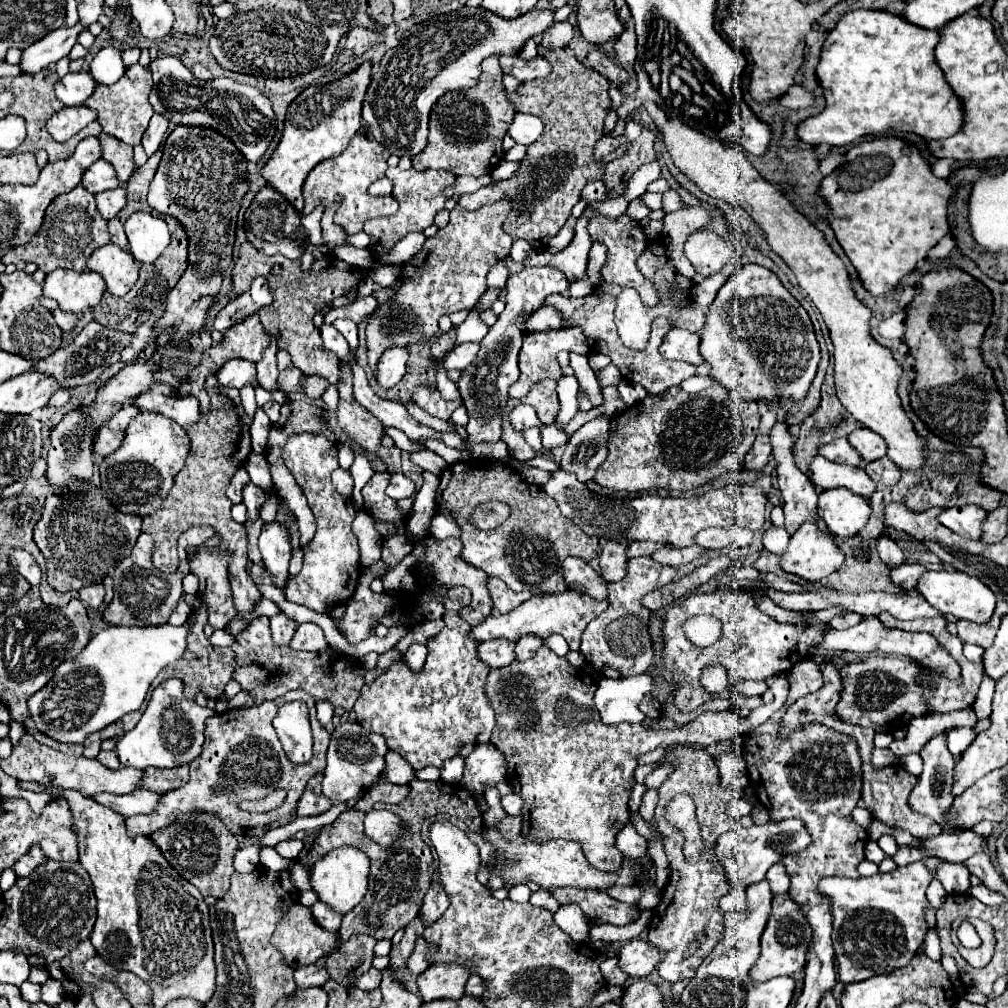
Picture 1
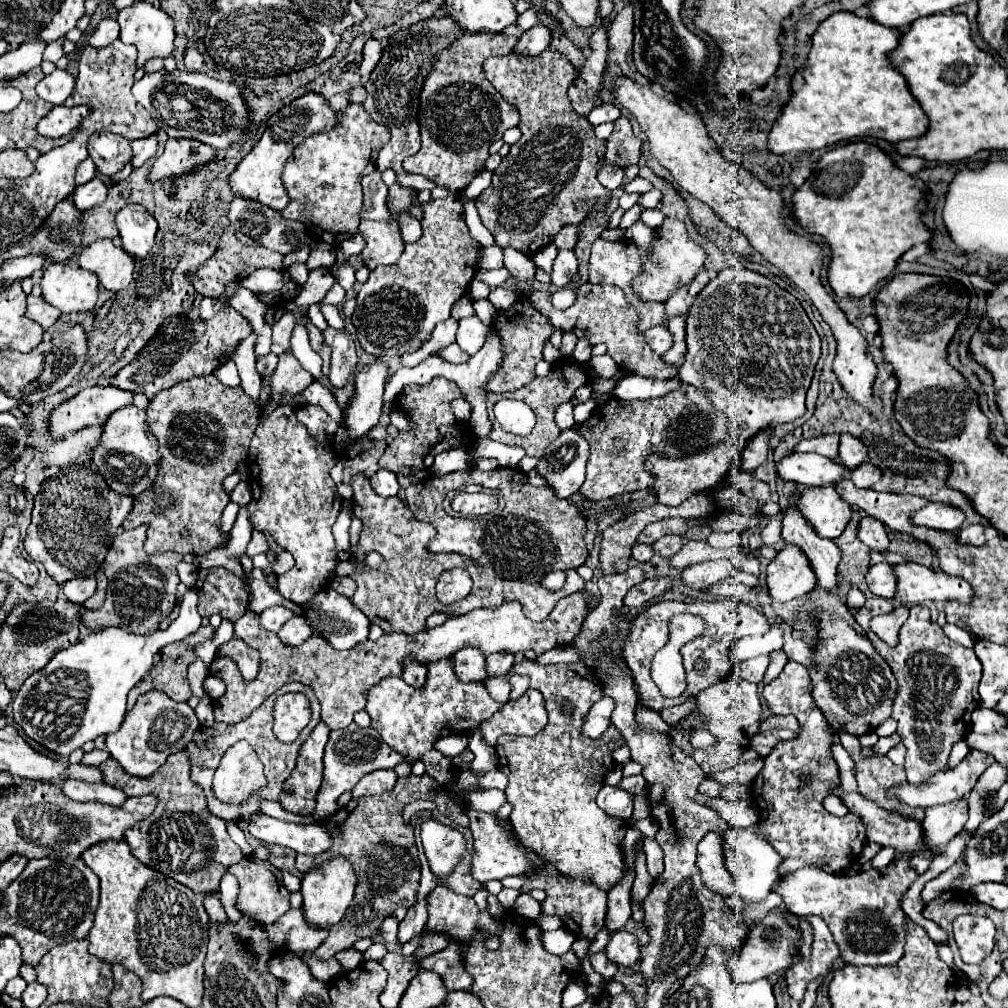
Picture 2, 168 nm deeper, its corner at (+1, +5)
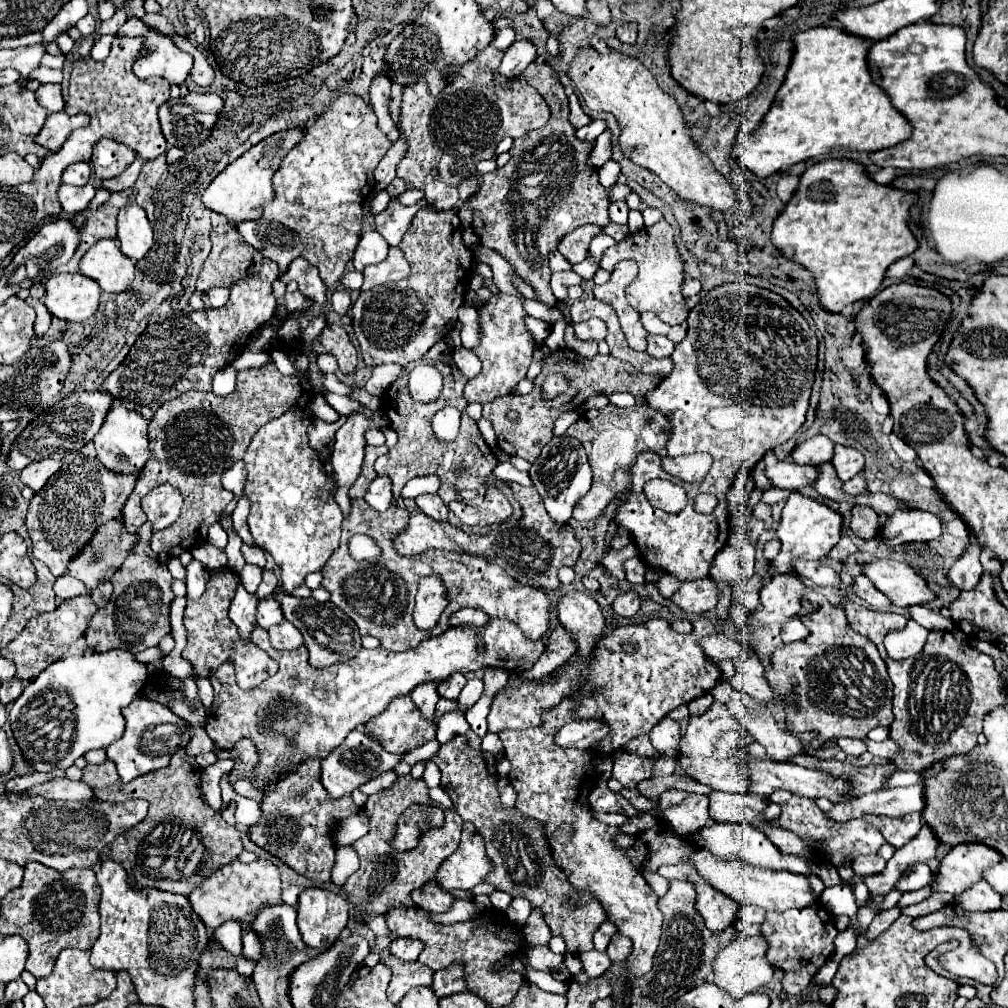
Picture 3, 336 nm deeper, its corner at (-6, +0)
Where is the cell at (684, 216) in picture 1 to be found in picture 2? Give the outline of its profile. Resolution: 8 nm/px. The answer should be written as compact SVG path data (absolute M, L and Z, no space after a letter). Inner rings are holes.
M688 287L676 291L670 301L666 303L666 311L664 311L664 325L668 325L670 319L674 319L676 315L682 315L688 311L688 303L686 303L686 297L688 297Z

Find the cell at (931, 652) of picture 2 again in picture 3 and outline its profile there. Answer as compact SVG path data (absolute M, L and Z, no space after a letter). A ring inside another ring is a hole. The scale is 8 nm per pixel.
M853 604L845 606L845 614L853 630L875 642L887 662L889 676L895 686L895 720L891 724L891 740L903 748L903 754L895 758L899 770L921 772L937 760L967 754L975 748L985 714L1003 702L999 690L1001 678L993 660L975 650L969 642L957 642L951 632L929 632L923 650L915 658L897 662L887 656L883 636L889 630L903 628L907 624L903 614L855 608ZM913 752L919 752L919 756L913 756Z

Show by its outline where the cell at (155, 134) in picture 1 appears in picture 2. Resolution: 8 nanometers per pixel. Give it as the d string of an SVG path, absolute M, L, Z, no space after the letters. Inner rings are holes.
M156 135L146 137L146 139L136 139L136 141L130 143L130 147L132 147L130 165L132 165L132 169L136 169L136 167L140 167L142 163L146 163L150 157L156 155L156 149L158 149Z

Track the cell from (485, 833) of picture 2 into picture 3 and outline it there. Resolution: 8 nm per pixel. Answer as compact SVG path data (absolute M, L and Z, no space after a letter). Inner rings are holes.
M465 822L459 848L441 862L435 882L439 882L445 890L471 890L477 884L487 882L487 874L491 868L493 862L485 854L483 836L475 830L475 824Z

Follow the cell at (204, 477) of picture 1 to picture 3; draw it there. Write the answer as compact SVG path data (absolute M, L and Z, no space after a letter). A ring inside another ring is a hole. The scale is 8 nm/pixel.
M271 362L263 368L241 370L235 392L225 398L215 396L213 392L189 390L187 394L165 402L149 422L151 458L137 478L137 486L123 508L123 524L127 532L137 532L137 528L143 524L143 494L149 494L151 486L167 482L179 488L185 502L179 520L169 528L157 530L153 534L153 552L169 554L175 548L185 548L187 540L191 540L189 548L207 542L209 526L219 520L225 506L233 500L233 494L221 484L221 474L243 458L251 438L263 424L287 410L299 411L303 408L309 395L305 394L308 391L303 389L301 380L297 376L281 374Z

